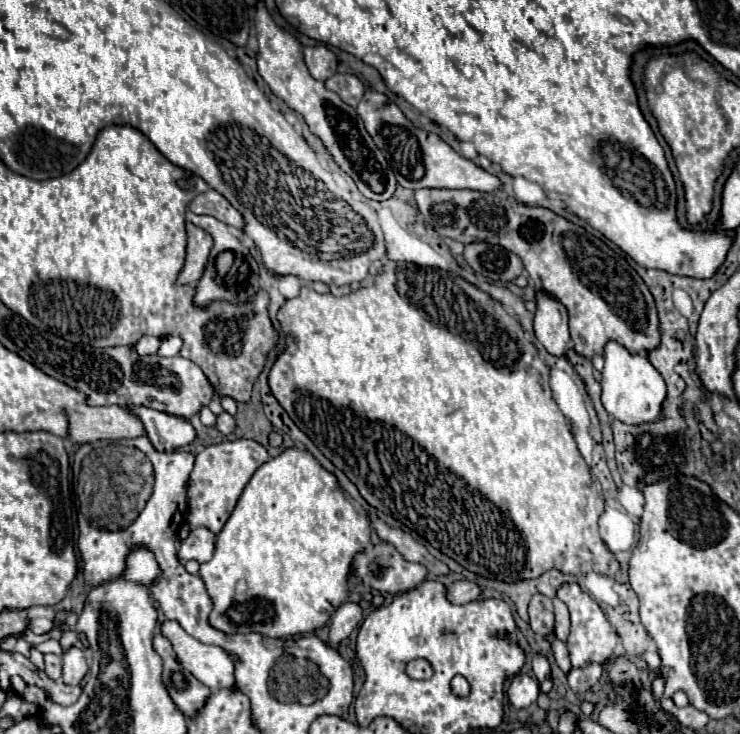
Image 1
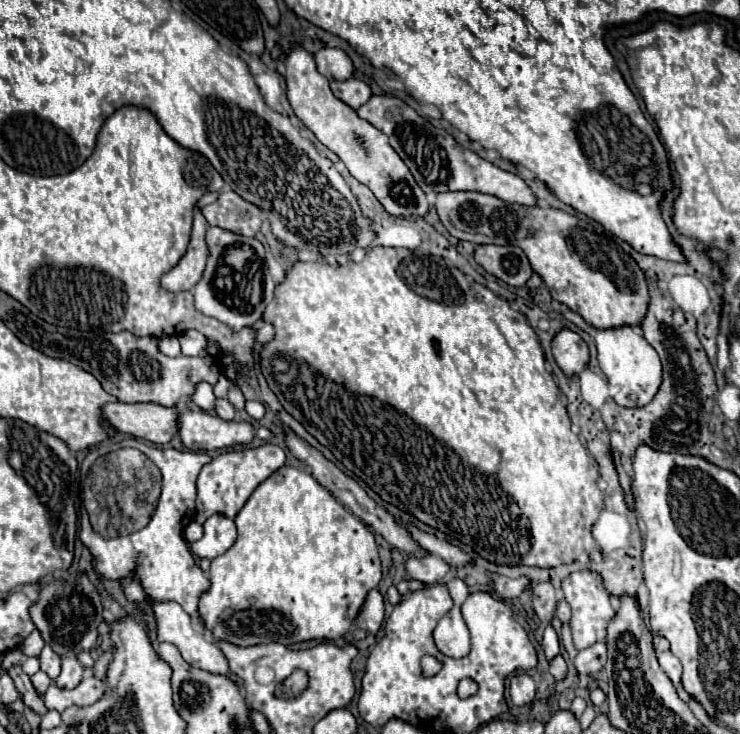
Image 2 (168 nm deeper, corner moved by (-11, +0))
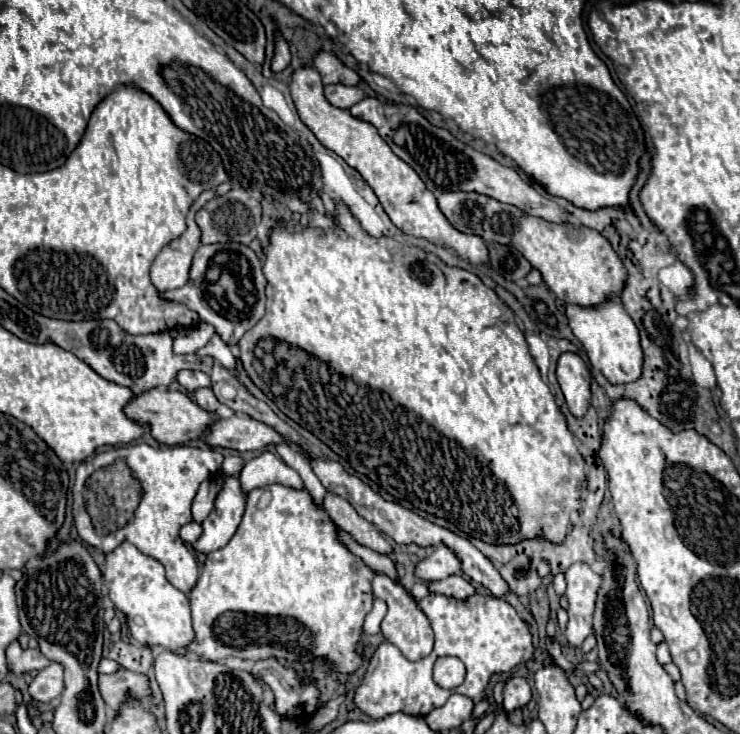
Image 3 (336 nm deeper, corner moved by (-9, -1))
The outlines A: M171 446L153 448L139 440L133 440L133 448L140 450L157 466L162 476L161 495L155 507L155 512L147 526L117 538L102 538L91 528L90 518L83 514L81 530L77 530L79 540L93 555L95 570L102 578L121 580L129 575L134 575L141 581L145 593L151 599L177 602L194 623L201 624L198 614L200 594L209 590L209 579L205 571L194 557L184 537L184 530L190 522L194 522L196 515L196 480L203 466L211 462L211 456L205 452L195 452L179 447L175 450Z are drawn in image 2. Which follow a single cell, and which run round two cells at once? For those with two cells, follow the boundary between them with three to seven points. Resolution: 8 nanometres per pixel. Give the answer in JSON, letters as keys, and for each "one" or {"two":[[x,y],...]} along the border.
{"A":"one"}

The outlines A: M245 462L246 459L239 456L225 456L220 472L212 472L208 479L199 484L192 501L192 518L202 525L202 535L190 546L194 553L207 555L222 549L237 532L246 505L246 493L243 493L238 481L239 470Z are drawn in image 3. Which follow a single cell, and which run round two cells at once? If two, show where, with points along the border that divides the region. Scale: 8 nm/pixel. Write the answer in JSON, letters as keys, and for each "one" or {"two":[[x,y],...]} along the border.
{"A":{"two":[[219,473],[225,477],[224,483],[212,508],[200,524]]}}

